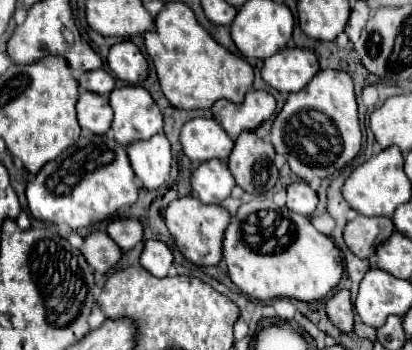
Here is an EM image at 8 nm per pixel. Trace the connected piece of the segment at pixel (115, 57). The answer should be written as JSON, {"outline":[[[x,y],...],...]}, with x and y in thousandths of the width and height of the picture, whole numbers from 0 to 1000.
{"outline":[[[296,117],[267,134],[262,186],[306,237],[350,237],[359,220],[359,180],[340,140],[320,117]]]}

